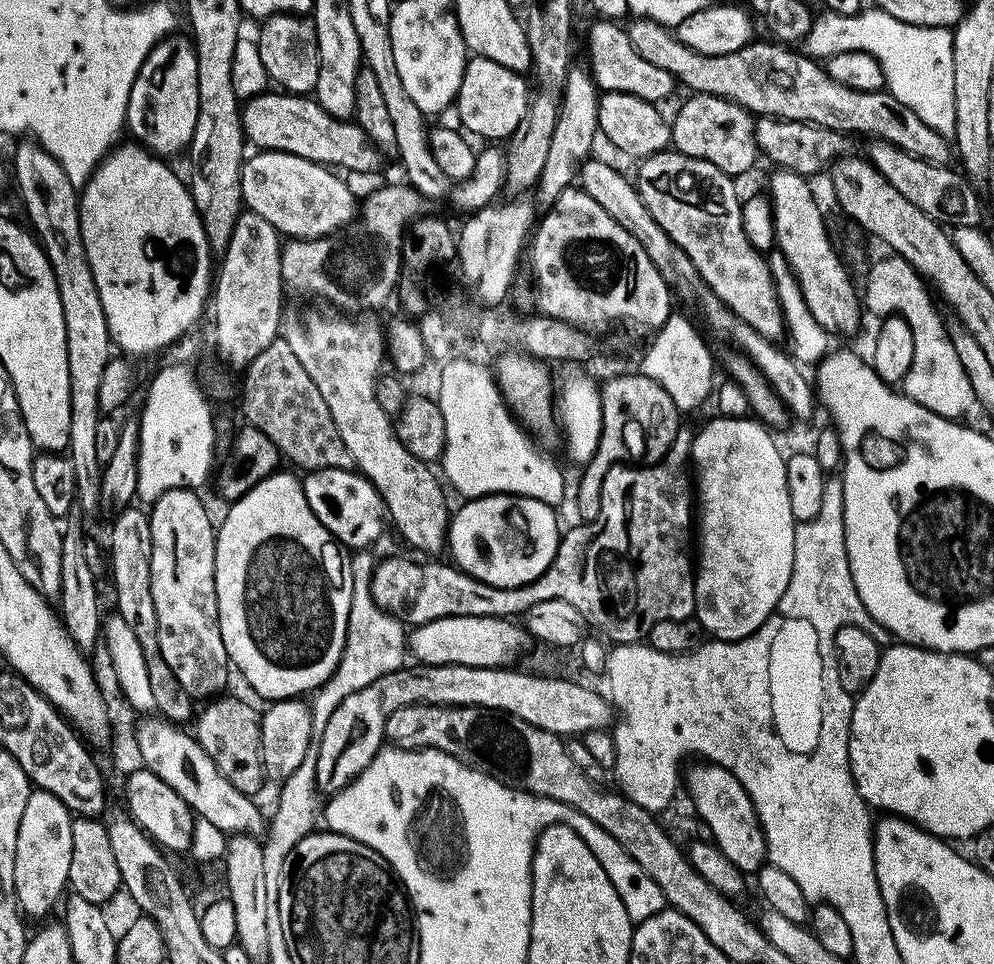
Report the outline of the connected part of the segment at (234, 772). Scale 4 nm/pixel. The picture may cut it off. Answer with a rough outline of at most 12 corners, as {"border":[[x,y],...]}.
{"border":[[234,696],[207,703],[194,735],[230,784],[266,783],[261,711]]}

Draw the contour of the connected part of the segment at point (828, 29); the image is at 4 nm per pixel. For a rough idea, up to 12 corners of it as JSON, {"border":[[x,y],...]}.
{"border":[[872,6],[823,11],[802,46],[879,62],[887,91],[951,137],[952,32]]}

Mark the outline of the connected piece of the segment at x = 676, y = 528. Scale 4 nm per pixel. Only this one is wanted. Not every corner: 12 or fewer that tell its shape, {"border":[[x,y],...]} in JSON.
{"border":[[693,429],[606,474],[596,517],[534,582],[392,556],[372,597],[405,625],[561,600],[643,641],[696,610]]}

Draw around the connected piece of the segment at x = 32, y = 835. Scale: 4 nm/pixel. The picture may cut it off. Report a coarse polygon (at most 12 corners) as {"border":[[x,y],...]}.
{"border":[[35,789],[18,828],[17,896],[46,915],[69,887],[73,819]]}

